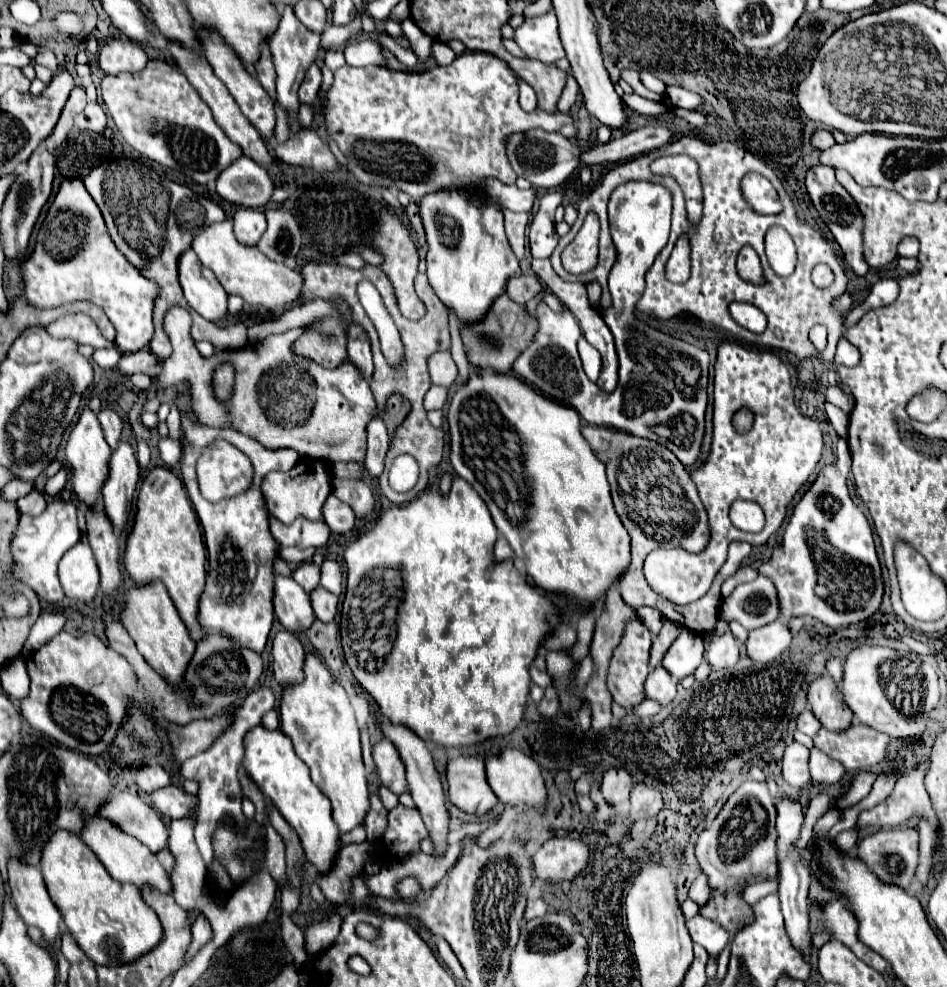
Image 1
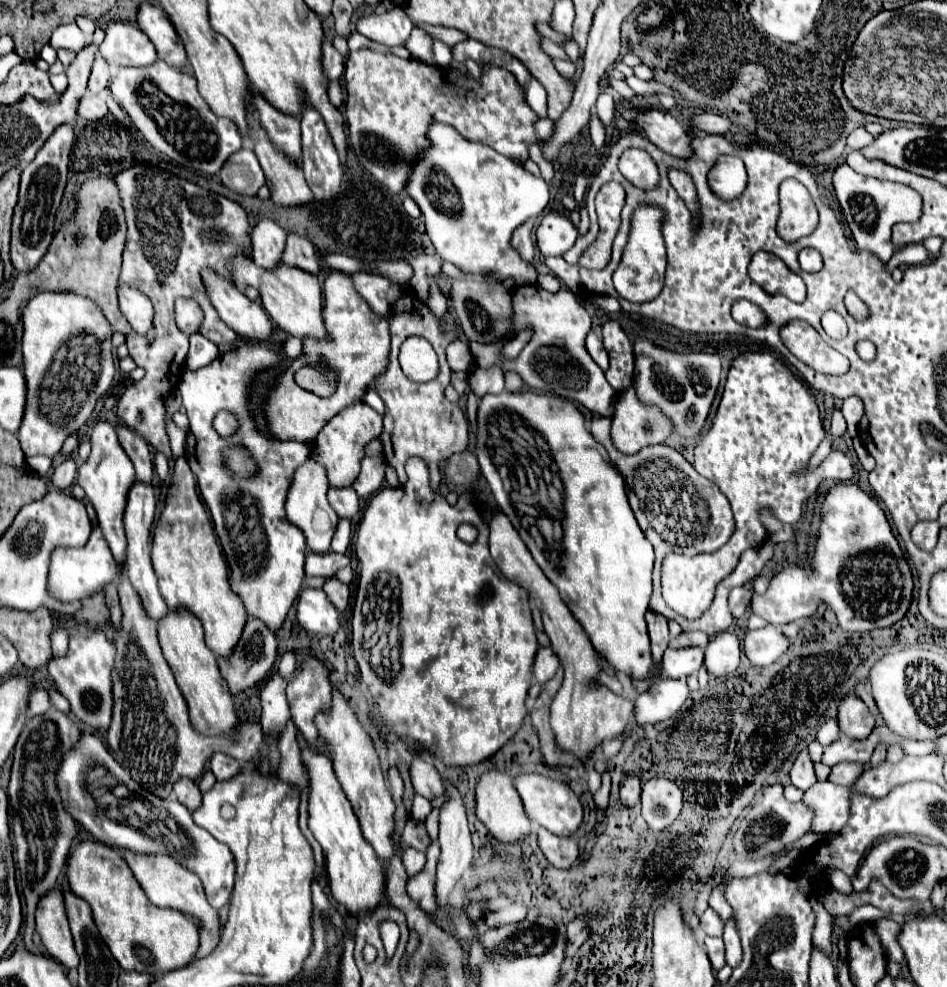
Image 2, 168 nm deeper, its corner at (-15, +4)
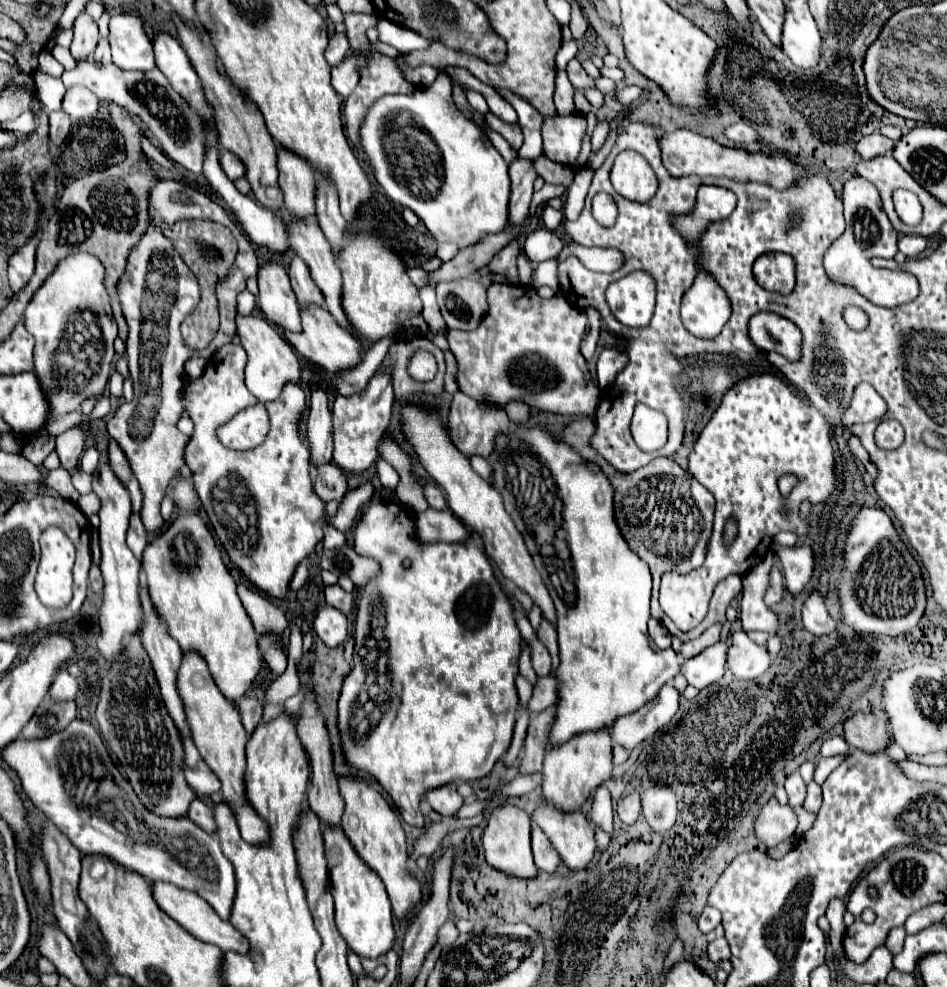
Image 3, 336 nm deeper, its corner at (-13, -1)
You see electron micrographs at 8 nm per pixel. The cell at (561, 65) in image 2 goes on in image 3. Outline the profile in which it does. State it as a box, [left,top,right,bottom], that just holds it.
[555,70,575,114]

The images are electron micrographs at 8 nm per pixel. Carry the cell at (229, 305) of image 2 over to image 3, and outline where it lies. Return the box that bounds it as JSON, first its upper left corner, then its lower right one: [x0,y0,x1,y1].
[237,316,301,402]

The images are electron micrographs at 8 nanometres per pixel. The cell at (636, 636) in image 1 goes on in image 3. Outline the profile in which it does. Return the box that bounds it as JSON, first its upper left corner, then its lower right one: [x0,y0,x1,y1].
[649,618,671,648]

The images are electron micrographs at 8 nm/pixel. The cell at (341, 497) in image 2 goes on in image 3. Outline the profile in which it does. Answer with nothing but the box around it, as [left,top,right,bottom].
[315,462,347,502]

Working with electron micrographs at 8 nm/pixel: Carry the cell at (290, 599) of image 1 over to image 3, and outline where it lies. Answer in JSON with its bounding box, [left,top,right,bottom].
[313,606,349,648]

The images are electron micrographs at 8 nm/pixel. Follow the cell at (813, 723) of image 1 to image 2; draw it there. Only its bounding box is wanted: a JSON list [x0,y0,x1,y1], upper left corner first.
[817,719,841,747]

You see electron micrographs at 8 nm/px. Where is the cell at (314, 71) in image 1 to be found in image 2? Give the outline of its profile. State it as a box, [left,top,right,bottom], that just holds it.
[321,43,345,81]

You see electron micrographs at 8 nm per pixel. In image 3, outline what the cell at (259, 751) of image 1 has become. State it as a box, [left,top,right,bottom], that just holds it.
[323,828,395,958]

